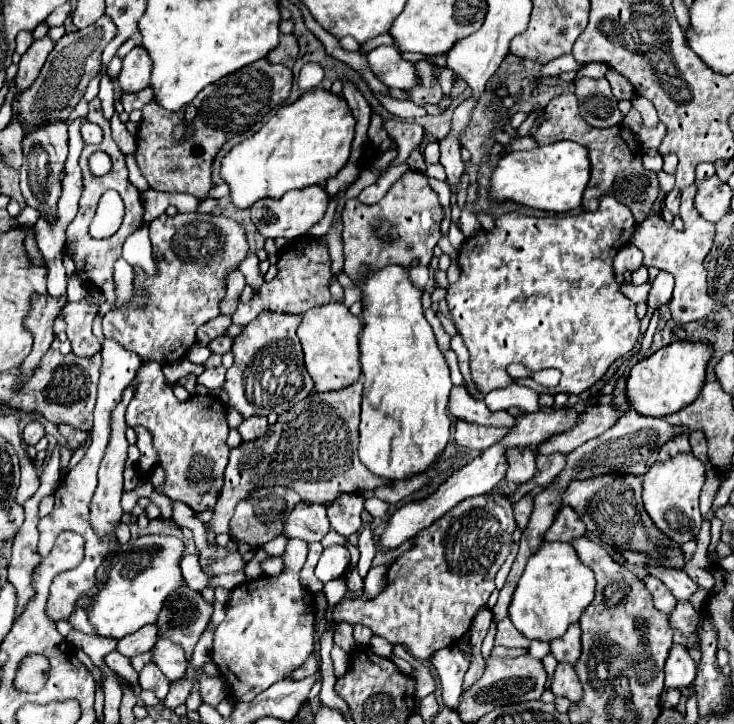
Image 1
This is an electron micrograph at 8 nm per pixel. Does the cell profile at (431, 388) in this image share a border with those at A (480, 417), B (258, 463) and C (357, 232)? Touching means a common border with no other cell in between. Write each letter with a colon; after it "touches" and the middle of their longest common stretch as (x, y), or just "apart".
A: touches (447, 400)
B: touches (358, 440)
C: touches (384, 267)

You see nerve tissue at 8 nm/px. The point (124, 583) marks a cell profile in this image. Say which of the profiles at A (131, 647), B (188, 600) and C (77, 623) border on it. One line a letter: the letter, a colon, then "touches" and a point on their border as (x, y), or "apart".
A: touches (136, 629)
B: touches (166, 599)
C: touches (90, 623)

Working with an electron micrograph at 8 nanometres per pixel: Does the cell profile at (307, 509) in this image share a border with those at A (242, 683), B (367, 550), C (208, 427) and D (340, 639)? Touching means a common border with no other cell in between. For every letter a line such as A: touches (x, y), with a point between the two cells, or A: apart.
A: touches (299, 539)
B: apart
C: apart
D: apart

